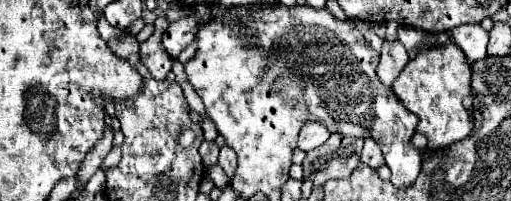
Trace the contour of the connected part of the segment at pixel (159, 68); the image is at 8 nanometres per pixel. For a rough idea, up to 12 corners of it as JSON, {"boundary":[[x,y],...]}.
{"boundary":[[154,22],[154,34],[140,44],[140,62],[152,78],[164,80],[172,58],[162,46],[169,23]]}

